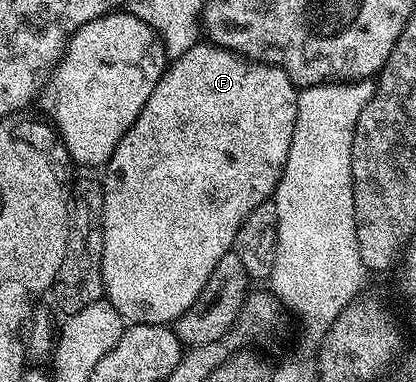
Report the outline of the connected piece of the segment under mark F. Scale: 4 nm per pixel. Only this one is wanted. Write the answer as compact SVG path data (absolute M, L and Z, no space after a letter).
M199 41L195 47L188 49L188 53L184 53L181 57L173 60L173 62L167 66L166 71L160 77L160 81L156 85L156 89L152 89L152 97L148 97L148 101L144 101L144 109L140 109L140 117L136 117L136 121L130 126L128 133L124 133L120 145L116 145L112 157L106 162L104 168L104 174L106 174L106 176L101 176L100 179L102 192L104 193L104 213L102 214L102 285L105 298L118 310L127 324L160 323L163 325L170 325L179 319L181 315L190 308L192 301L196 301L196 297L200 297L200 289L204 289L208 277L212 277L212 269L216 269L216 265L220 265L220 257L227 255L233 248L234 242L236 241L236 233L240 229L244 217L248 217L248 213L252 213L252 209L256 209L256 205L271 202L274 192L278 189L278 182L282 180L282 170L288 161L288 149L292 145L292 133L296 129L298 92L299 88L290 80L288 73L284 73L280 68L272 66L271 63L255 63L251 60L244 59L236 52L230 51L226 47L218 47L209 41Z

